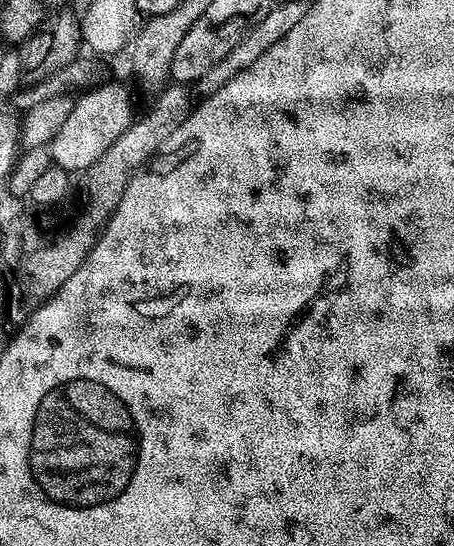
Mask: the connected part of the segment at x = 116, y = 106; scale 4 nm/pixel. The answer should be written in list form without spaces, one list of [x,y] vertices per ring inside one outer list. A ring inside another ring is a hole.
[[[103,82],[88,92],[81,93],[74,100],[72,114],[68,114],[60,134],[48,145],[50,159],[59,168],[71,174],[85,173],[86,169],[128,130],[132,123],[130,116],[130,92],[122,84]]]

